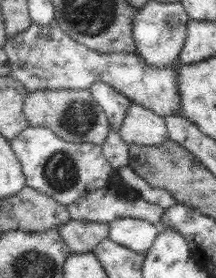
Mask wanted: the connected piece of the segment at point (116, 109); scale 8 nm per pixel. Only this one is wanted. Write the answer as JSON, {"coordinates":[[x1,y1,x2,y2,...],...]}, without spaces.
{"coordinates":[[104,82,93,83,89,90,94,101,98,103,109,119,111,129,119,131,132,100]]}

